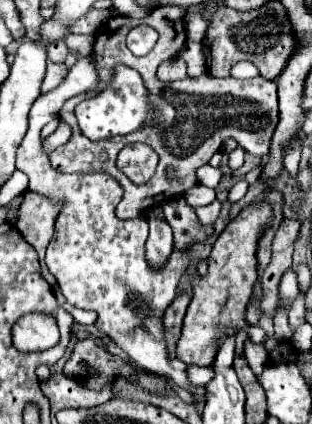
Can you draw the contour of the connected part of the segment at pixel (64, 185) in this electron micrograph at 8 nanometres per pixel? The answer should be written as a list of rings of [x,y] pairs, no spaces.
[[[79,58],[57,88],[41,94],[33,104],[29,112],[29,130],[17,150],[17,168],[27,174],[29,190],[61,204],[45,264],[57,278],[67,302],[75,308],[97,312],[95,328],[107,334],[137,366],[165,376],[173,384],[187,388],[193,398],[201,398],[205,396],[205,388],[193,388],[187,382],[187,364],[179,358],[169,358],[163,332],[165,310],[177,296],[179,280],[191,264],[191,252],[187,250],[187,258],[169,258],[161,268],[151,268],[145,258],[145,220],[121,220],[115,216],[115,180],[107,174],[61,174],[53,170],[49,158],[39,150],[41,128],[57,116],[65,100],[81,92],[91,92],[97,84],[99,74],[91,58]]]

